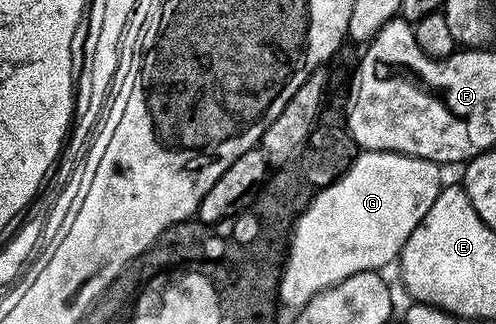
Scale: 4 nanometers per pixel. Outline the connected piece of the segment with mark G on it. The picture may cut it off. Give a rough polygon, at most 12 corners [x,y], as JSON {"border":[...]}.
{"border":[[363,151],[303,217],[284,306],[392,264],[445,184]]}

